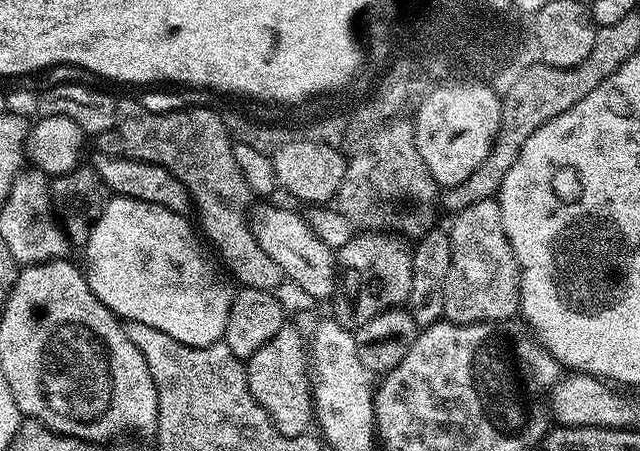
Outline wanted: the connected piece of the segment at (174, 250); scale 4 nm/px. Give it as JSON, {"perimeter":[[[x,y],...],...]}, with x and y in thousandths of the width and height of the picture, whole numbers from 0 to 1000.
{"perimeter":[[[191,432],[172,439],[142,525],[130,541],[130,608],[148,659],[155,659],[184,707],[236,721],[236,729],[248,729],[248,738],[261,738],[261,747],[294,769],[322,769],[350,745],[366,647],[352,639],[344,605],[327,585],[314,550],[316,523],[305,503],[302,514],[289,483],[288,475],[255,455]]]}

